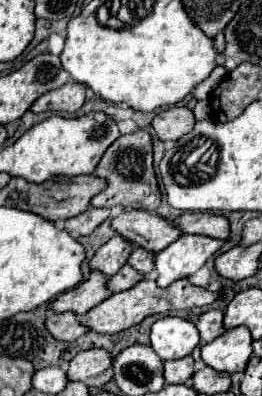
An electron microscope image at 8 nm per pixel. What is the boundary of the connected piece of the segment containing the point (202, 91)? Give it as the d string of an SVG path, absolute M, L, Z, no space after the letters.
M214 67L212 69L212 73L202 81L202 83L198 83L196 87L194 87L194 99L208 99L210 97L210 93L216 89L216 85L222 81L222 77L226 75L226 69L224 67Z

